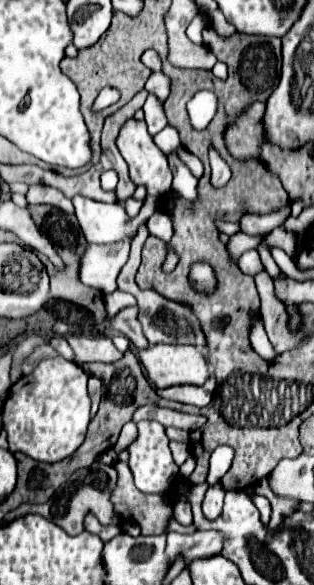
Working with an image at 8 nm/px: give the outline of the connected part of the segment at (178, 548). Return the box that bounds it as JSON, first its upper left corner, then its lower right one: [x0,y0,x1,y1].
[166,532,222,564]

